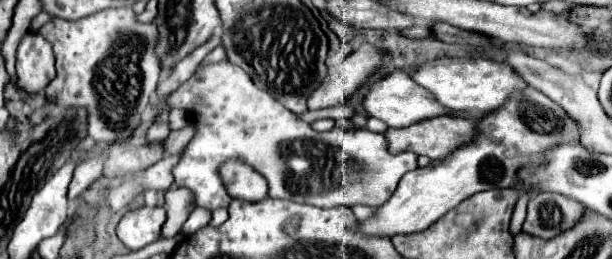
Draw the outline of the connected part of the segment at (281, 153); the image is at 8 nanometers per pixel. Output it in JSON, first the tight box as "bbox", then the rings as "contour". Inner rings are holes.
{"bbox":[167,60,417,212],"contour":[[[221,60],[215,64],[199,64],[195,74],[169,94],[167,106],[171,110],[177,108],[177,110],[191,112],[193,124],[195,124],[195,136],[189,140],[179,164],[173,168],[175,186],[191,190],[195,198],[195,206],[205,208],[209,212],[229,206],[229,194],[223,186],[219,170],[221,170],[221,164],[233,158],[249,164],[253,170],[257,170],[261,176],[267,178],[271,198],[285,198],[285,200],[313,204],[321,208],[339,206],[339,204],[341,206],[365,204],[365,206],[377,208],[395,192],[399,180],[407,172],[417,170],[417,154],[413,152],[391,154],[383,134],[375,134],[365,128],[349,132],[337,126],[329,132],[311,130],[307,122],[303,122],[297,114],[289,112],[281,102],[273,100],[267,92],[255,88],[249,74],[243,72],[243,68],[231,64],[229,60]],[[295,140],[297,140],[297,150],[291,154],[291,144]]]}

